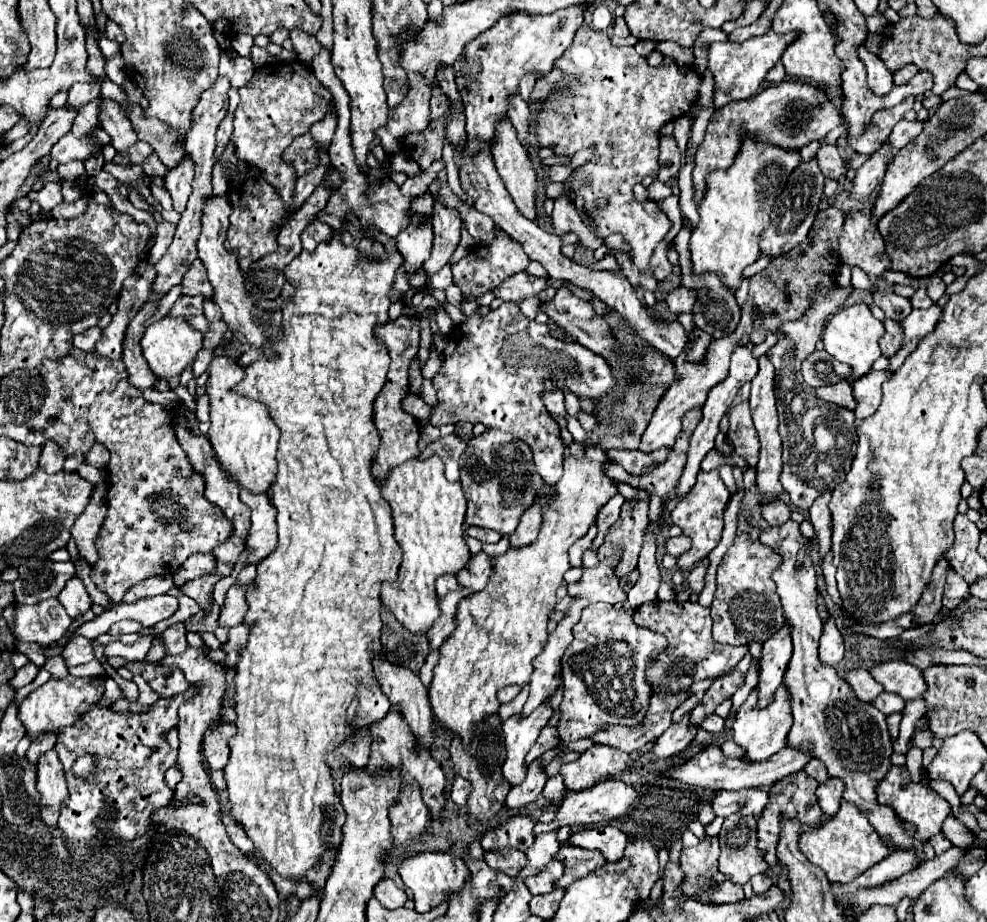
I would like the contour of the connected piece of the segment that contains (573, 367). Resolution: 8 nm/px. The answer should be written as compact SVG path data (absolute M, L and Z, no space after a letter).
M464 296L460 310L466 320L452 328L448 346L444 348L442 368L432 378L438 404L432 406L428 422L432 426L480 422L486 428L510 432L530 446L536 472L544 484L550 486L558 482L563 476L565 445L559 425L548 416L540 394L544 390L568 388L576 396L596 400L616 386L608 362L578 342L554 340L546 324L526 322L518 304L504 302L488 316L478 316L478 300Z

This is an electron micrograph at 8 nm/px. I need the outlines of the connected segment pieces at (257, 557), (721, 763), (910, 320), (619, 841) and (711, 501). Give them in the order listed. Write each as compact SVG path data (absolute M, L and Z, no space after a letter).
M240 492L240 500L252 510L252 528L246 536L250 556L244 564L258 564L276 544L276 510L268 496L248 496L248 492Z
M712 742L700 754L692 756L688 762L662 772L662 776L672 778L672 780L680 780L680 782L684 782L692 788L714 790L714 792L718 792L718 790L742 790L742 788L764 788L764 786L768 788L770 784L774 784L782 776L800 772L810 758L812 758L810 752L804 754L798 748L786 746L786 748L782 748L782 752L776 752L770 760L764 760L764 762L758 762L758 764L744 764L744 760L740 762L738 758L726 758L722 754L722 750L718 748L718 744Z
M936 304L926 308L926 310L912 310L906 320L902 320L902 330L904 330L904 340L902 340L902 348L892 356L888 358L888 372L896 372L906 356L916 348L916 344L920 342L920 338L924 338L926 334L930 334L934 330L934 324L938 322L938 316L940 316L942 308L938 308Z
M602 824L594 828L582 828L568 838L568 844L586 850L598 850L602 856L606 856L606 862L618 862L622 858L622 850L626 848L626 840L628 836L622 830Z
M718 470L700 472L694 488L682 500L678 500L678 504L670 510L672 524L680 526L682 534L686 534L688 538L692 538L692 548L688 552L684 552L682 556L678 556L676 568L680 568L684 572L692 570L696 562L700 562L702 558L706 558L708 552L718 545L724 529L723 514L728 503L728 494L730 492L724 486L722 478L718 476Z

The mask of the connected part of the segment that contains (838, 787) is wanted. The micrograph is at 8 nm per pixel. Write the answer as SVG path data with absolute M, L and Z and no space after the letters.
M828 778L826 782L818 784L816 798L818 798L818 806L826 816L832 816L834 812L838 812L840 800L842 800L842 788L844 784L838 778Z

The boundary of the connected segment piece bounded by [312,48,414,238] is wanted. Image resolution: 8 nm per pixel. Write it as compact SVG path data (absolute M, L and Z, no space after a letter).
M322 48L318 52L318 56L314 58L312 62L312 72L322 80L322 84L326 84L326 88L330 88L330 92L334 92L334 102L336 102L336 110L338 110L338 126L336 126L336 132L334 132L334 138L330 142L330 150L328 150L328 156L330 156L330 162L334 164L334 168L338 168L344 176L344 184L338 192L334 192L334 196L330 196L328 204L326 204L326 212L328 214L334 214L338 216L340 220L344 220L346 212L352 210L360 224L364 224L364 228L368 226L374 226L378 230L382 230L384 234L388 236L398 236L398 232L402 228L406 228L410 222L412 222L412 212L410 212L410 204L414 198L408 198L408 196L402 196L400 194L400 186L394 184L392 180L388 182L378 182L376 178L372 176L364 176L358 166L354 164L354 150L352 150L352 140L348 136L348 130L350 130L350 98L348 98L348 92L342 88L342 82L338 80L338 76L334 76L334 68L330 64L330 50L328 48Z

